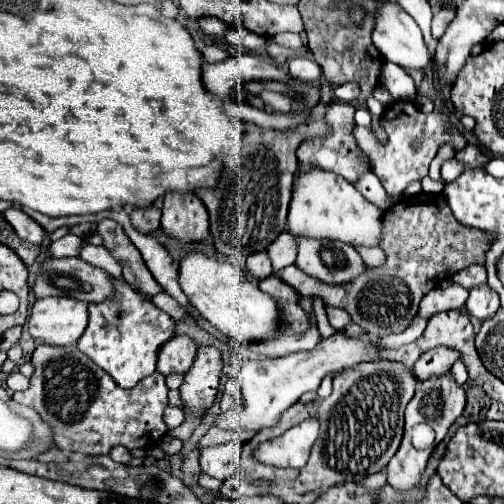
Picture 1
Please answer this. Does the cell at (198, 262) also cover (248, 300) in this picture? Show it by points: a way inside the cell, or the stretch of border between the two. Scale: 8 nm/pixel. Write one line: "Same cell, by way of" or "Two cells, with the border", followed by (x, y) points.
Same cell, by way of (213, 292)

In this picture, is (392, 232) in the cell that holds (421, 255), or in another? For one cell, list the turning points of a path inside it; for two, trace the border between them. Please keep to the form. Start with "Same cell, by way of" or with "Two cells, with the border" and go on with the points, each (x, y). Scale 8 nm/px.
Same cell, by way of (404, 246)

